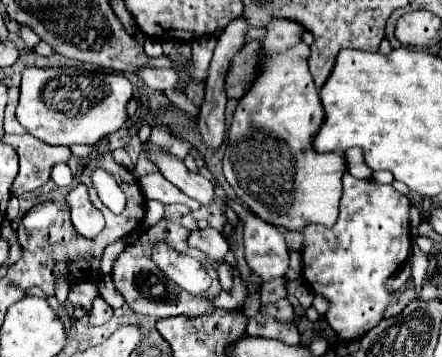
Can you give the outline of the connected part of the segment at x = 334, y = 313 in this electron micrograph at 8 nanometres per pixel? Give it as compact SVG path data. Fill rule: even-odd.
M344 173L344 195L340 201L340 217L334 227L324 225L308 225L304 233L304 251L302 251L302 277L314 289L314 293L326 297L330 301L330 309L326 313L328 325L338 333L340 339L356 339L360 333L374 329L382 313L392 301L392 293L386 291L384 283L392 277L398 267L408 259L412 249L410 221L408 221L410 201L400 195L392 185L380 185L372 179L356 179L350 173Z

